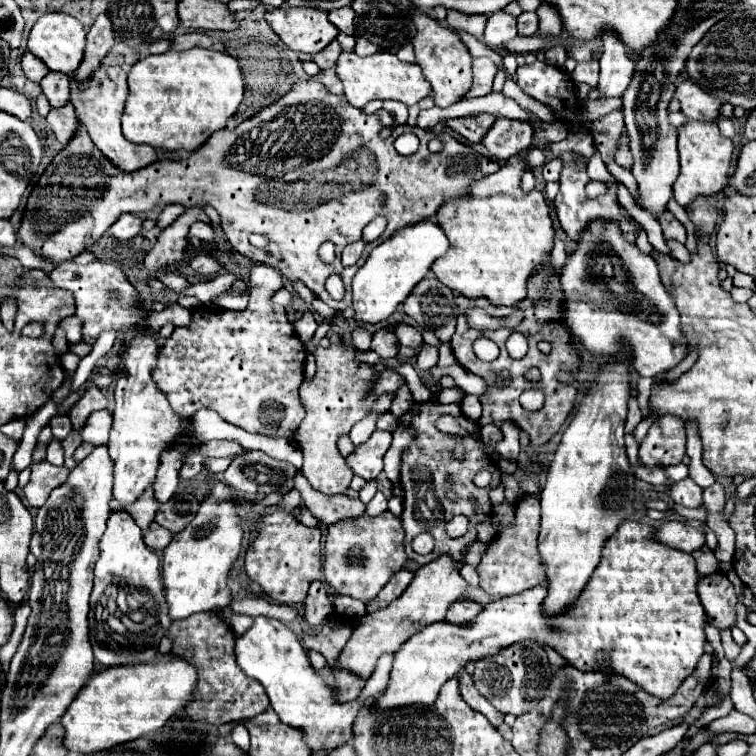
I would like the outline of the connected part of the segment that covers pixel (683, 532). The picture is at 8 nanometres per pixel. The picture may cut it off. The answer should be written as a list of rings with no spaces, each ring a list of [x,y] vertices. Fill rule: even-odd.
[[[663,521],[663,523],[659,523],[659,527],[655,527],[653,535],[663,545],[675,547],[675,549],[687,551],[687,553],[699,549],[705,543],[705,535],[701,531],[697,531],[695,527],[681,523],[681,521]]]

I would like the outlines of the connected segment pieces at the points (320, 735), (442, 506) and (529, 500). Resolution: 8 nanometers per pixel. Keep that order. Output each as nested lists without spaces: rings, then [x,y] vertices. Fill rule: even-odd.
[[[263,615],[253,619],[249,631],[235,637],[235,655],[241,671],[247,677],[257,679],[265,687],[271,707],[279,715],[279,719],[287,725],[303,729],[303,733],[307,733],[307,745],[311,745],[311,751],[325,749],[325,755],[351,739],[351,725],[357,713],[363,709],[369,695],[377,695],[387,687],[387,677],[391,671],[391,653],[387,653],[381,657],[375,673],[369,677],[357,699],[349,703],[335,703],[333,689],[323,683],[321,677],[317,677],[295,633],[285,623]]]
[[[457,403],[453,405],[433,405],[433,407],[423,407],[411,421],[411,425],[417,429],[417,441],[409,445],[407,451],[403,451],[403,467],[401,467],[401,485],[403,485],[403,529],[405,529],[405,549],[407,549],[407,555],[409,559],[417,561],[419,565],[425,565],[429,561],[433,561],[435,557],[447,553],[455,559],[461,557],[463,553],[463,545],[469,545],[475,537],[477,537],[477,525],[483,523],[491,511],[493,511],[493,505],[491,505],[491,499],[489,499],[489,491],[495,489],[501,481],[501,473],[499,469],[493,465],[493,461],[479,449],[477,445],[477,437],[479,437],[479,427],[469,421]],[[441,415],[455,415],[457,423],[467,431],[465,437],[453,437],[453,435],[447,435],[443,431],[439,431],[435,427],[437,419]],[[455,443],[463,443],[465,445],[465,457],[461,461],[457,461],[453,457],[453,447]],[[481,469],[487,469],[489,473],[493,473],[493,481],[487,489],[479,489],[473,485],[473,477],[477,471]],[[451,473],[453,475],[453,483],[449,485],[449,489],[453,489],[459,499],[457,501],[451,501],[447,497],[447,483],[445,483],[445,475]],[[469,497],[475,497],[479,501],[479,511],[475,513],[473,505],[469,503]],[[455,515],[471,515],[471,523],[469,523],[469,531],[463,535],[463,537],[449,537],[447,531],[445,531],[445,525],[451,521],[451,517]],[[419,533],[431,533],[433,539],[435,539],[435,549],[429,553],[429,555],[417,555],[413,549],[411,549],[411,541],[419,535]]]
[[[525,495],[515,509],[515,527],[501,531],[491,549],[487,549],[487,557],[483,557],[477,573],[481,579],[481,589],[489,595],[515,595],[527,589],[533,589],[543,583],[543,569],[539,569],[539,551],[537,551],[537,535],[539,535],[539,497]]]

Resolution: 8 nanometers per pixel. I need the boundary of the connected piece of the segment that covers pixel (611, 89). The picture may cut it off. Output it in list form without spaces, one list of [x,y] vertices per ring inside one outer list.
[[[613,33],[603,35],[603,45],[605,49],[599,59],[601,79],[599,79],[597,91],[601,93],[601,99],[623,97],[627,87],[631,85],[631,79],[635,73],[635,61],[627,55],[627,49],[619,45]]]

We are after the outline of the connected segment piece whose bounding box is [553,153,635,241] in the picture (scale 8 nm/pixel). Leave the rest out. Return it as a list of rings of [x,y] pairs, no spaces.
[[[563,153],[561,155],[563,159],[563,173],[561,173],[561,189],[557,193],[557,197],[553,199],[553,205],[555,205],[555,213],[557,213],[557,219],[561,223],[561,227],[567,231],[567,235],[577,241],[581,231],[587,227],[589,221],[593,221],[595,217],[609,217],[609,219],[615,219],[619,221],[621,229],[623,229],[623,235],[627,235],[629,241],[635,241],[635,227],[629,225],[625,221],[623,215],[619,215],[619,209],[617,209],[617,193],[615,193],[615,187],[609,187],[609,191],[597,199],[589,199],[585,195],[585,183],[589,181],[587,173],[585,173],[585,165],[577,165],[577,155],[571,155],[571,153]]]

